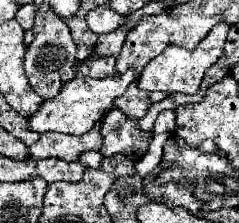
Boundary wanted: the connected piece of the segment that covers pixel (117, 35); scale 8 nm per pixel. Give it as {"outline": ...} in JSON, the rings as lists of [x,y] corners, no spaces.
{"outline":[[[120,26],[120,28],[116,28],[116,30],[110,32],[110,34],[102,34],[102,36],[98,36],[98,42],[96,42],[94,52],[92,52],[90,58],[118,54],[120,48],[122,48],[122,42],[124,42],[124,38],[126,38],[126,32],[128,32],[128,30],[122,30],[122,26]]]}

